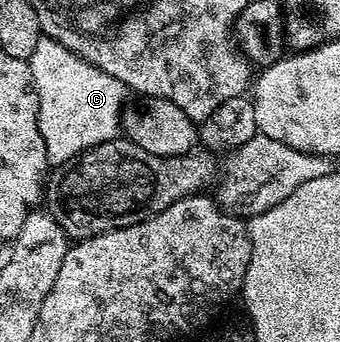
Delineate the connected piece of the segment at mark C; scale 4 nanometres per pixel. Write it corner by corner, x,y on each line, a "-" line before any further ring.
40,42
29,61
31,80
39,102
39,128
45,141
48,164
62,165
82,151
116,138
128,102
129,88
109,73
97,69
65,45

